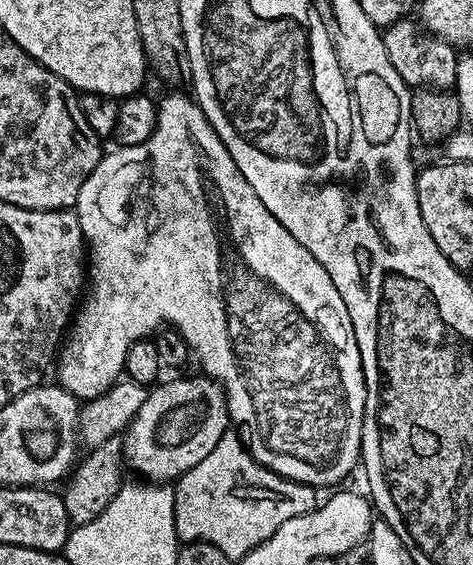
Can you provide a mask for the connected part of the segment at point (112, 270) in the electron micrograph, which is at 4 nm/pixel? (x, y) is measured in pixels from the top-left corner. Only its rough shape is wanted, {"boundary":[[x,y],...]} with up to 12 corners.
{"boundary":[[191,97],[74,207],[59,385],[163,326],[258,464],[362,462],[366,384],[326,268]]}

